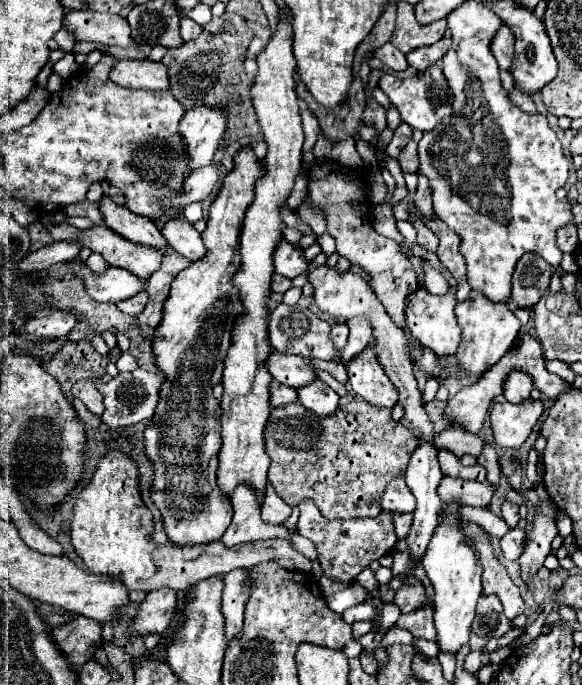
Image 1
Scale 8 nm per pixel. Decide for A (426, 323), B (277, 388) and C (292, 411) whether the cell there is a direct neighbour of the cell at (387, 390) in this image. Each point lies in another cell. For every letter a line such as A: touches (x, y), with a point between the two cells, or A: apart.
A: apart
B: apart
C: touches (371, 403)

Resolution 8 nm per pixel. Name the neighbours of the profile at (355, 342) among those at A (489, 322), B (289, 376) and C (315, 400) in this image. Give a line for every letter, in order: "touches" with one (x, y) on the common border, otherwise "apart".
A: apart
B: apart
C: apart

